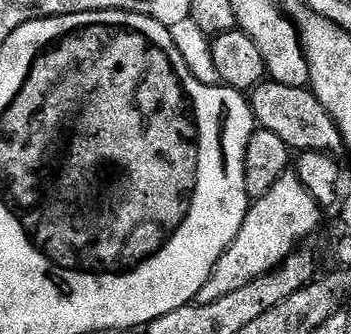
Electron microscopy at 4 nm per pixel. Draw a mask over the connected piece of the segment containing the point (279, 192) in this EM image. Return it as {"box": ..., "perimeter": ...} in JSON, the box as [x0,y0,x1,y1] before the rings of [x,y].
{"box":[196,176,322,305],"perimeter":[[[294,176],[277,179],[274,186],[266,192],[266,196],[255,199],[251,205],[243,215],[238,236],[216,262],[206,284],[202,284],[202,288],[196,293],[197,303],[208,305],[242,285],[250,284],[255,278],[275,270],[297,249],[300,243],[296,242],[315,232],[322,214],[321,207],[305,193],[300,181]]]}

